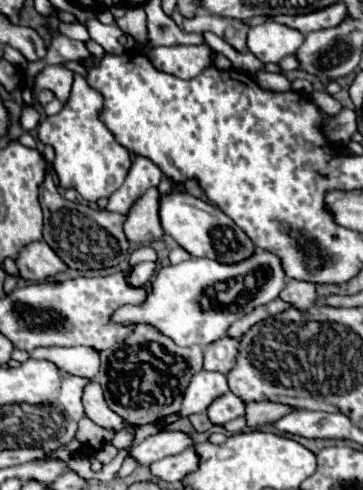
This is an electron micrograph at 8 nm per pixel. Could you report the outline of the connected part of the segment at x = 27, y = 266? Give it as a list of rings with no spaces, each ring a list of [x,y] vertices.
[[[32,242],[16,260],[20,274],[28,282],[44,282],[60,272],[66,272],[66,264],[56,256],[56,252],[44,242]]]

